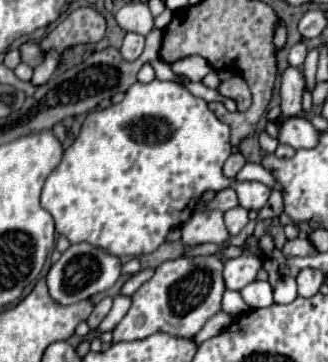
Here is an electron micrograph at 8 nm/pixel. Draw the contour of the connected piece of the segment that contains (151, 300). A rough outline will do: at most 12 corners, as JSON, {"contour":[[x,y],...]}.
{"contour":[[177,257],[133,295],[113,343],[193,339],[221,311],[223,261]]}

